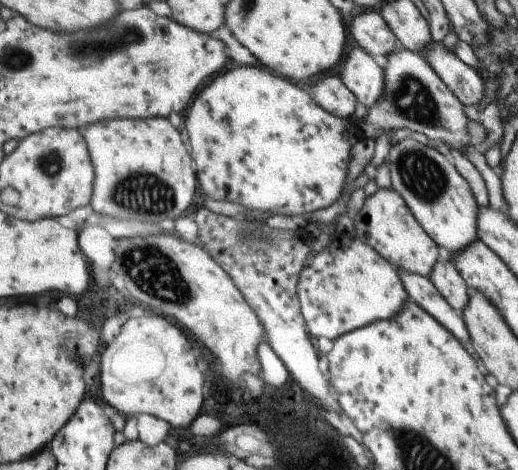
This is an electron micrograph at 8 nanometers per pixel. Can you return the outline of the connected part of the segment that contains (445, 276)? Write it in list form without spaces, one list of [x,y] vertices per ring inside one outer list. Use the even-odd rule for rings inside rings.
[[[443,254],[429,277],[450,306],[463,312],[470,300],[470,288],[452,260]]]

